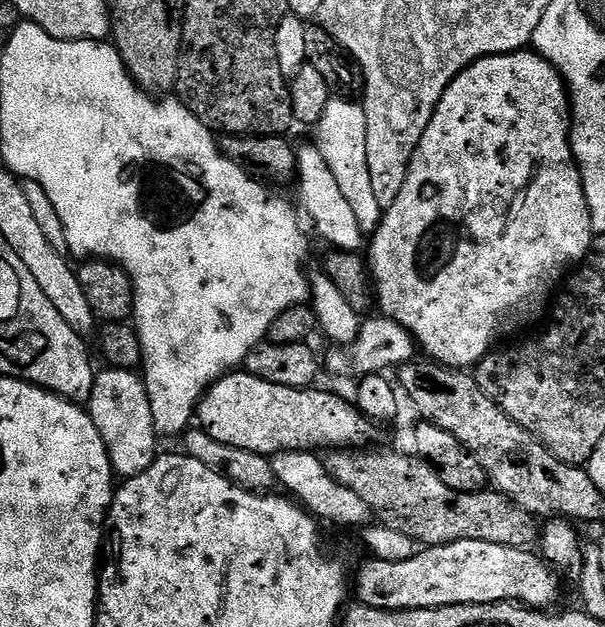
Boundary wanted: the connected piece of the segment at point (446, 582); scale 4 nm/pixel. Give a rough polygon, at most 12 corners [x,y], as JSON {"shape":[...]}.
{"shape":[[491,541],[365,557],[356,602],[384,611],[561,595],[540,554]]}

